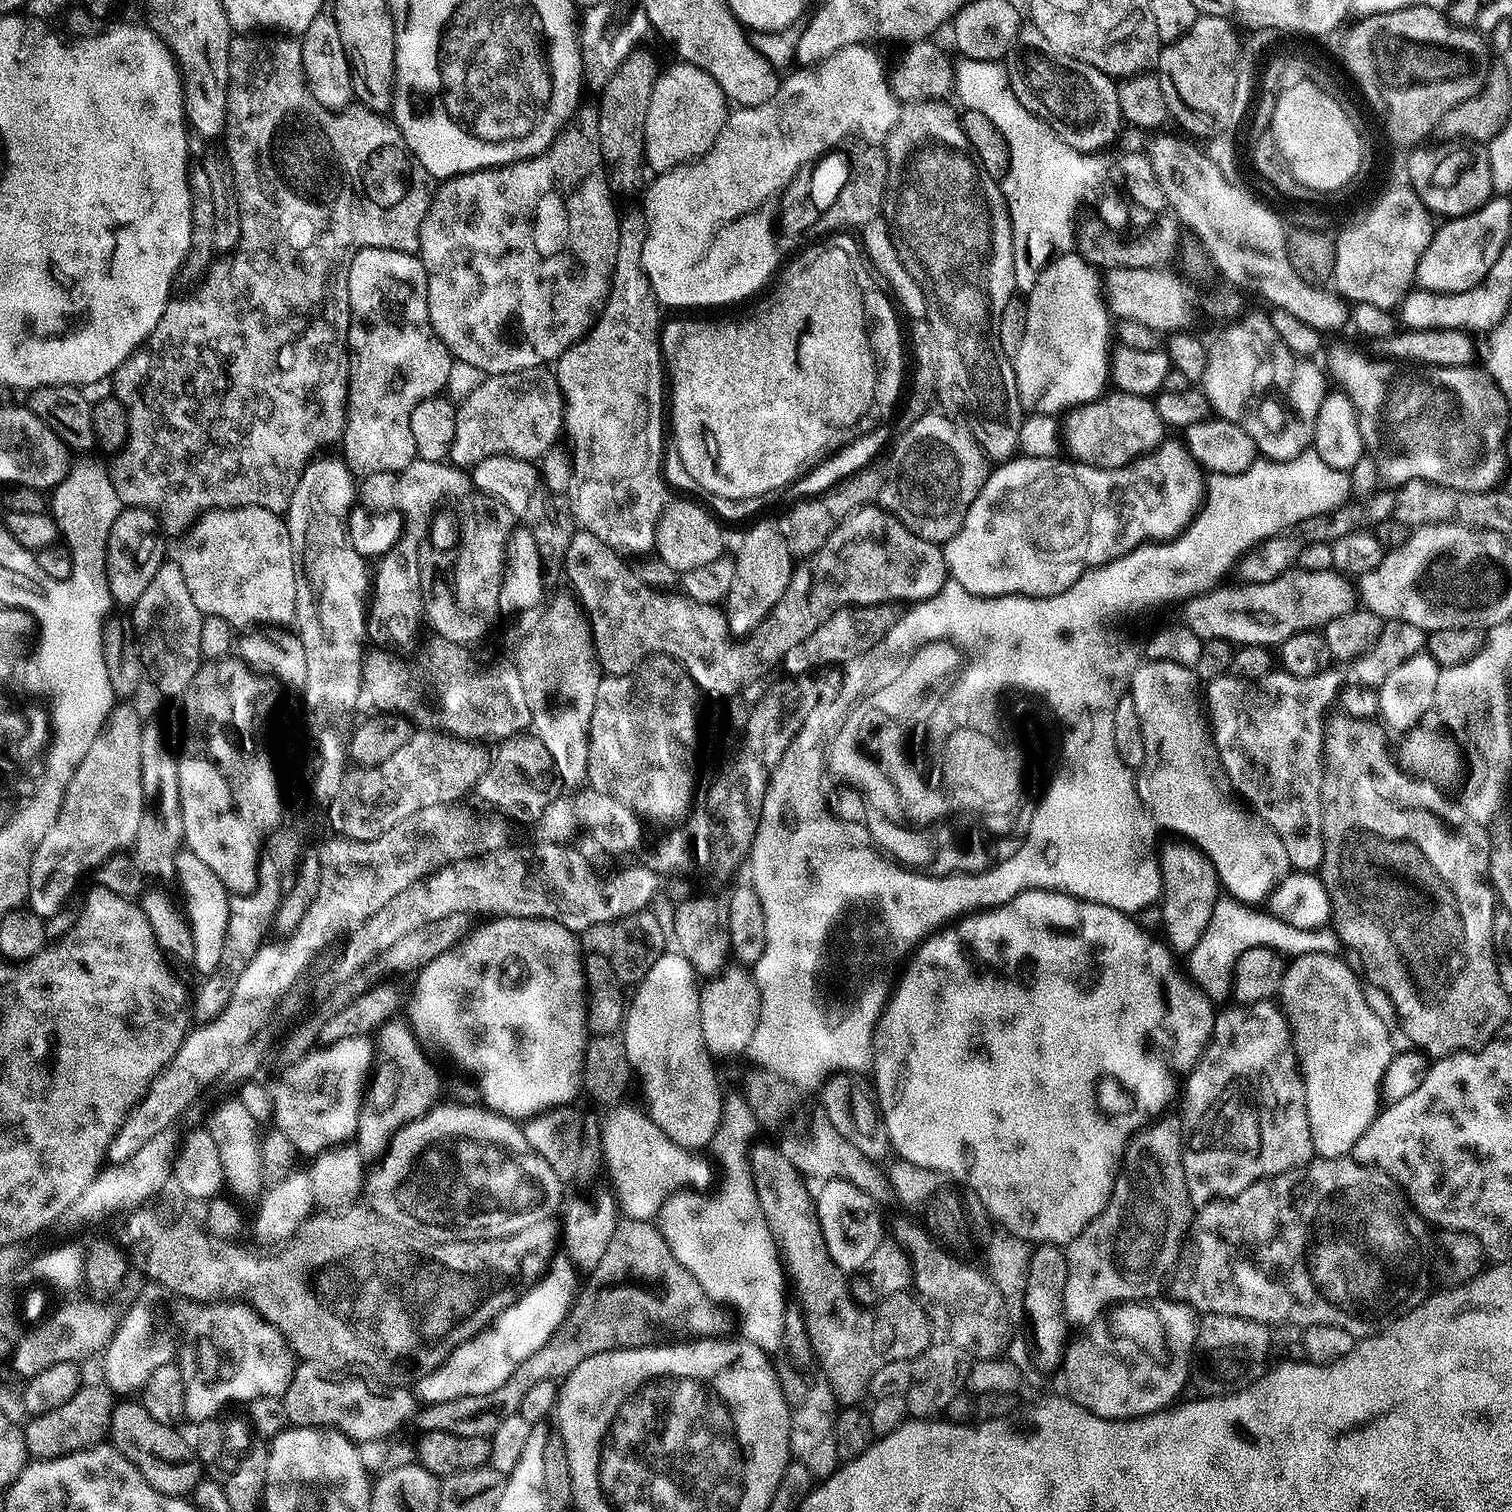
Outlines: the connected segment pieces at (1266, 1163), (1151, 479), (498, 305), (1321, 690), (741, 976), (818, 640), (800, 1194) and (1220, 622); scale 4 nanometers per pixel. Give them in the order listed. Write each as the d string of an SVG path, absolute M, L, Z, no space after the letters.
M1259 1000L1253 1004L1236 1004L1231 1007L1225 1012L1222 1010L1216 1012L1212 1036L1209 1037L1207 1047L1201 1052L1196 1065L1187 1073L1188 1081L1184 1084L1184 1117L1179 1117L1178 1123L1184 1150L1184 1173L1186 1174L1188 1197L1196 1206L1209 1204L1212 1200L1231 1200L1233 1196L1242 1194L1242 1190L1246 1190L1246 1186L1250 1186L1254 1182L1289 1172L1291 1168L1303 1168L1314 1156L1310 1138L1310 1118L1306 1114L1304 1080L1300 1076L1296 1050L1292 1043L1292 1031L1288 1028L1288 1020L1284 1017L1279 1003L1272 1000Z
M1165 439L1164 443L1160 444L1155 451L1137 457L1132 463L1121 468L1096 468L1093 464L1073 462L1071 459L1068 461L1050 456L1026 456L1023 454L997 463L984 479L982 490L968 507L968 513L960 529L942 545L947 575L956 580L958 586L962 586L975 596L1057 596L1067 590L1075 580L1079 580L1081 574L1087 569L1097 568L1099 564L1109 564L1111 560L1116 560L1119 556L1132 552L1145 538L1154 542L1162 542L1167 538L1180 535L1192 517L1196 515L1202 502L1202 469L1190 455L1187 447L1179 439L1176 440Z
M569 126L557 136L556 140L547 150L530 160L519 160L513 164L504 164L500 168L479 168L477 172L467 172L461 176L452 176L449 180L443 181L439 187L440 189L437 187L433 191L428 213L420 227L420 251L418 253L420 261L424 264L424 269L428 275L428 309L430 310L432 330L438 334L438 338L448 348L448 353L452 357L462 362L470 362L470 366L478 366L478 370L482 370L489 376L497 376L503 372L521 372L527 368L540 368L541 366L551 365L553 362L559 360L560 355L588 331L594 317L597 315L600 305L604 303L604 297L608 294L608 286L612 283L614 258L618 254L618 234L620 233L618 212L616 214L615 210L612 209L612 200L614 198L608 191L608 184L604 181L604 171L600 163L600 150L596 146L595 139L589 133L587 136L586 133L579 132L575 126Z
M1329 666L1313 676L1295 676L1283 670L1273 670L1255 678L1245 678L1243 675L1220 676L1206 684L1206 716L1210 721L1210 731L1216 742L1216 752L1220 755L1220 767L1224 769L1227 783L1240 791L1239 799L1246 802L1247 807L1255 812L1260 819L1282 838L1282 846L1286 846L1286 858L1290 858L1292 868L1297 872L1315 873L1322 862L1324 853L1324 805L1326 803L1326 732L1324 736L1324 715L1328 707L1336 700L1336 691L1348 680L1348 672L1344 666Z
M725 967L715 976L705 979L704 989L699 989L700 1035L703 1047L711 1053L743 1053L752 1040L752 1035L760 1013L760 987L757 986L753 973L747 967Z
M875 604L874 606L862 606L861 608L839 608L814 634L802 638L798 646L786 650L782 661L782 668L785 668L787 675L792 678L807 677L807 672L815 668L828 668L831 664L843 666L858 654L870 650L890 630L890 626L896 621L897 613L887 604Z
M753 1143L748 1150L748 1166L754 1190L758 1194L758 1206L762 1206L764 1220L770 1226L789 1275L791 1277L794 1275L796 1292L800 1295L798 1304L812 1339L812 1349L819 1359L825 1378L830 1382L832 1393L841 1405L859 1405L860 1399L865 1399L870 1378L874 1378L874 1370L879 1370L886 1362L915 1360L928 1349L929 1344L933 1343L932 1328L928 1325L924 1307L920 1305L915 1295L907 1291L881 1299L876 1312L859 1312L852 1305L852 1300L848 1297L848 1288L844 1285L845 1273L832 1263L830 1246L822 1238L814 1196L811 1191L808 1193L808 1188L804 1185L807 1184L805 1177L800 1175L799 1170L790 1162L790 1158L786 1158L786 1154L782 1154L782 1150L777 1148L775 1143L767 1143L756 1145Z
M1289 570L1274 578L1273 581L1261 584L1245 584L1235 582L1229 588L1217 586L1192 596L1183 601L1184 620L1183 627L1189 628L1201 640L1227 640L1233 646L1246 644L1261 644L1265 646L1279 646L1286 638L1299 632L1310 632L1323 629L1334 618L1352 611L1354 596L1344 589L1341 573L1335 570L1327 572L1305 572L1303 570Z

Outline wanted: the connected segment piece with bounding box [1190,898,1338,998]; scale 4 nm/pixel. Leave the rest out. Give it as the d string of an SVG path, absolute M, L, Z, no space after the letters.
M1231 898L1217 899L1212 911L1212 923L1202 934L1199 946L1190 953L1190 961L1192 960L1190 979L1205 996L1217 998L1216 996L1222 995L1223 992L1225 995L1229 991L1230 977L1236 959L1251 948L1271 948L1273 952L1288 958L1305 956L1311 952L1332 954L1337 951L1338 941L1335 932L1331 930L1315 932L1298 930L1298 926L1290 926L1267 911L1256 911L1260 910Z

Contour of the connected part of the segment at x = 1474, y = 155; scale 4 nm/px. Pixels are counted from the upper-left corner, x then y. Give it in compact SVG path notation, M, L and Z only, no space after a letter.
M1416 146L1407 155L1408 178L1411 188L1428 207L1429 212L1440 218L1465 216L1478 210L1494 195L1490 158L1484 146L1452 146L1437 158L1436 164L1428 164L1427 147Z

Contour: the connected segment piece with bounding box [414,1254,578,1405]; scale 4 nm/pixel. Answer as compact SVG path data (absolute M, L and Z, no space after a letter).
M556 1254L552 1256L546 1273L548 1276L542 1277L528 1293L525 1291L511 1305L502 1309L488 1327L457 1345L437 1368L415 1381L415 1395L421 1401L424 1399L425 1405L498 1390L498 1386L502 1386L502 1382L506 1382L506 1378L510 1378L510 1374L514 1374L522 1362L526 1362L532 1354L542 1350L546 1342L550 1342L572 1309L578 1268L567 1254Z

